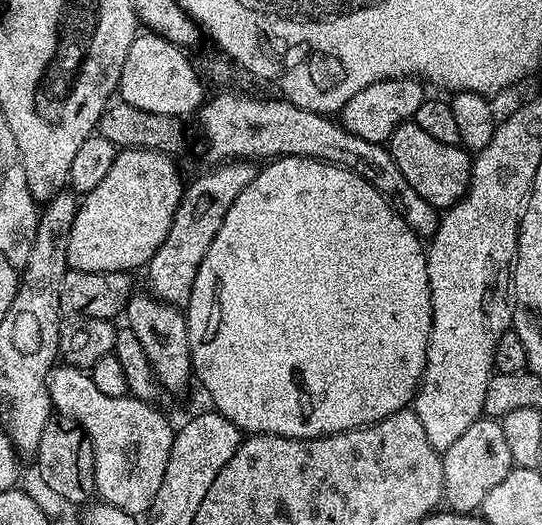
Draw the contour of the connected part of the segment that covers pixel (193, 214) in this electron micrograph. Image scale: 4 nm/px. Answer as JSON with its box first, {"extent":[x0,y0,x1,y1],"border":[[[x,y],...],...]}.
{"extent":[145,160,256,306],"border":[[[229,160],[211,166],[204,176],[186,185],[183,201],[175,211],[173,222],[169,226],[169,234],[165,234],[165,242],[153,254],[153,258],[145,266],[147,284],[150,295],[156,300],[164,300],[167,304],[186,306],[193,294],[193,282],[197,278],[197,270],[209,254],[209,246],[213,238],[217,238],[217,230],[221,230],[221,222],[233,206],[237,194],[253,182],[256,165],[250,160]]]}

